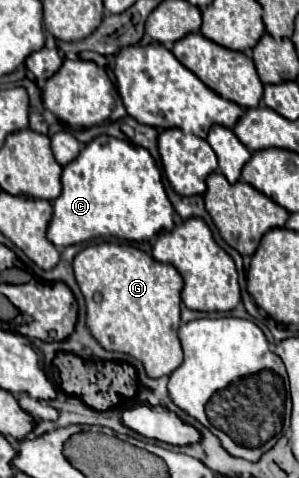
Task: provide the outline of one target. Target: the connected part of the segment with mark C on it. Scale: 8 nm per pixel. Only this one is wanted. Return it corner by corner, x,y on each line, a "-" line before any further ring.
99,135
79,151
79,155
63,167
63,191
53,201
53,219
47,229
47,239
57,245
75,245
93,237
121,237
127,241
149,241
161,231
173,229
173,205
161,183
161,171
151,153
127,139

